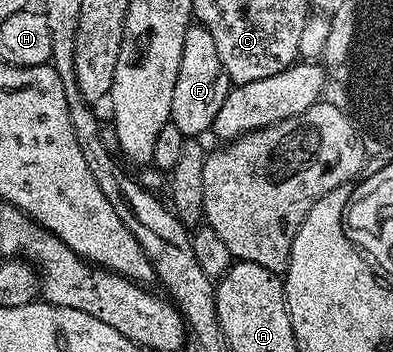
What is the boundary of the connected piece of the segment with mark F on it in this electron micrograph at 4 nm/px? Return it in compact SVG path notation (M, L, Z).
M192 26L185 34L185 46L181 49L181 70L177 70L177 86L173 89L173 110L170 123L181 130L184 138L199 138L211 132L211 123L217 118L217 110L225 103L233 85L229 74L225 74L225 66L221 66L221 57L217 54L217 45L213 42L213 34L201 26Z

